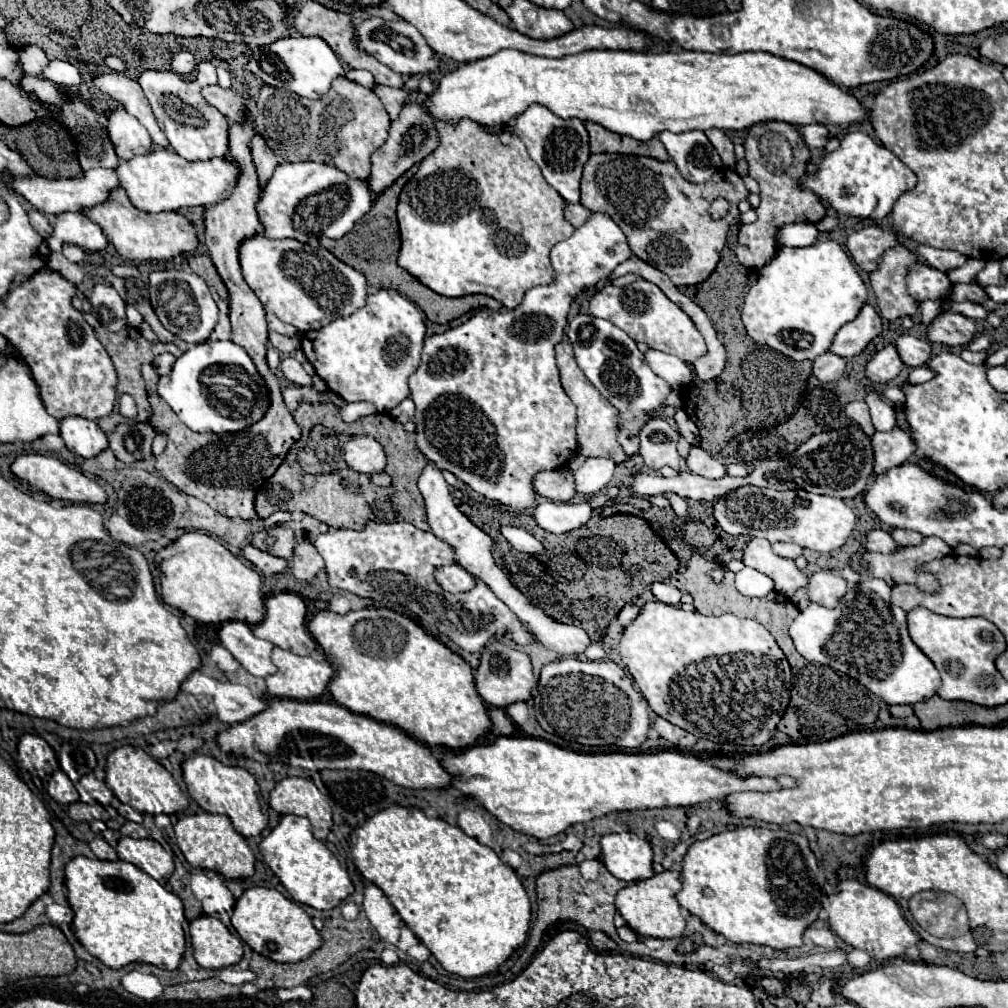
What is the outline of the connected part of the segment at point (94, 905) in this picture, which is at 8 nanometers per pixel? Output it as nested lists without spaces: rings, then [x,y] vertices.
[[[75,856],[65,866],[65,886],[67,886],[67,902],[75,914],[73,918],[75,936],[91,956],[95,956],[105,966],[115,970],[133,962],[147,962],[163,970],[177,970],[185,952],[183,904],[173,892],[163,888],[155,878],[123,860],[105,862],[97,858]]]

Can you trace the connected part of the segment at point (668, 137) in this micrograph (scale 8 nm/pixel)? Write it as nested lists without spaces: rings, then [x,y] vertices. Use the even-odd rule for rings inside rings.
[[[661,132],[659,140],[679,168],[681,176],[689,182],[703,184],[711,180],[711,176],[721,168],[721,158],[713,144],[707,140],[705,132]]]

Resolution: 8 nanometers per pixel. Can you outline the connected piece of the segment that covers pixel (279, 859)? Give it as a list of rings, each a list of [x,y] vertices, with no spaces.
[[[283,816],[269,836],[263,838],[259,850],[265,864],[281,880],[289,896],[299,904],[307,904],[315,910],[331,910],[337,908],[349,894],[353,894],[353,884],[347,870],[343,870],[329,848],[311,834],[309,818]]]

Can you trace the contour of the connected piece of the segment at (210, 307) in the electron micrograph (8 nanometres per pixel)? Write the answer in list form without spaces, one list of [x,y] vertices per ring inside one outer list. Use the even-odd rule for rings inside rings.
[[[163,270],[149,274],[151,306],[161,324],[189,344],[205,342],[217,324],[217,304],[203,278],[183,270]]]

